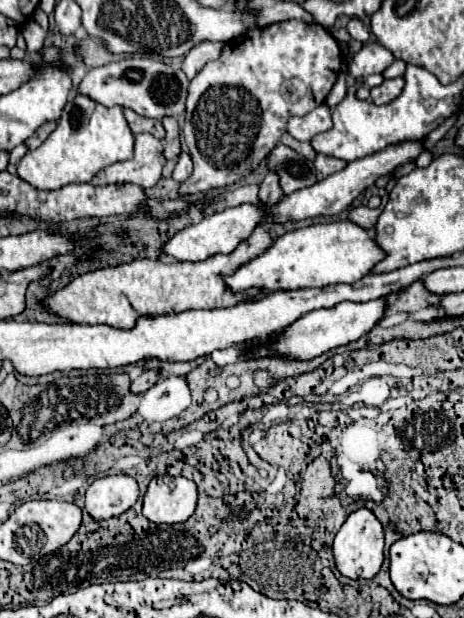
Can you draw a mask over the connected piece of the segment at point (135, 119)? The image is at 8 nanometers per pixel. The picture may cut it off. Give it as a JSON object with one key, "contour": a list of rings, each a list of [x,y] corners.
{"contour":[[[125,109],[125,119],[127,119],[133,135],[137,135],[137,133],[151,133],[151,135],[155,135],[157,139],[163,139],[163,137],[165,137],[165,129],[163,129],[161,123],[155,121],[155,119],[141,117],[141,115],[133,113],[131,109]]]}

